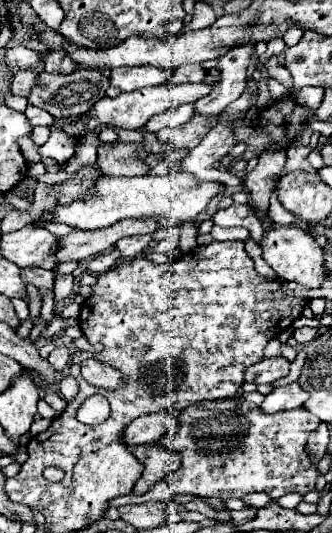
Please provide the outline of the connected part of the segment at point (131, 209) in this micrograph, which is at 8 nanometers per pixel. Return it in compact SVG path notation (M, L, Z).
M167 174L167 176L139 176L139 178L113 178L103 176L97 182L95 194L85 200L77 200L69 206L55 206L55 218L73 228L107 228L123 218L141 218L141 216L157 216L165 218L169 226L177 226L189 220L195 220L209 200L217 194L225 192L225 184L221 182L195 182L191 174Z

